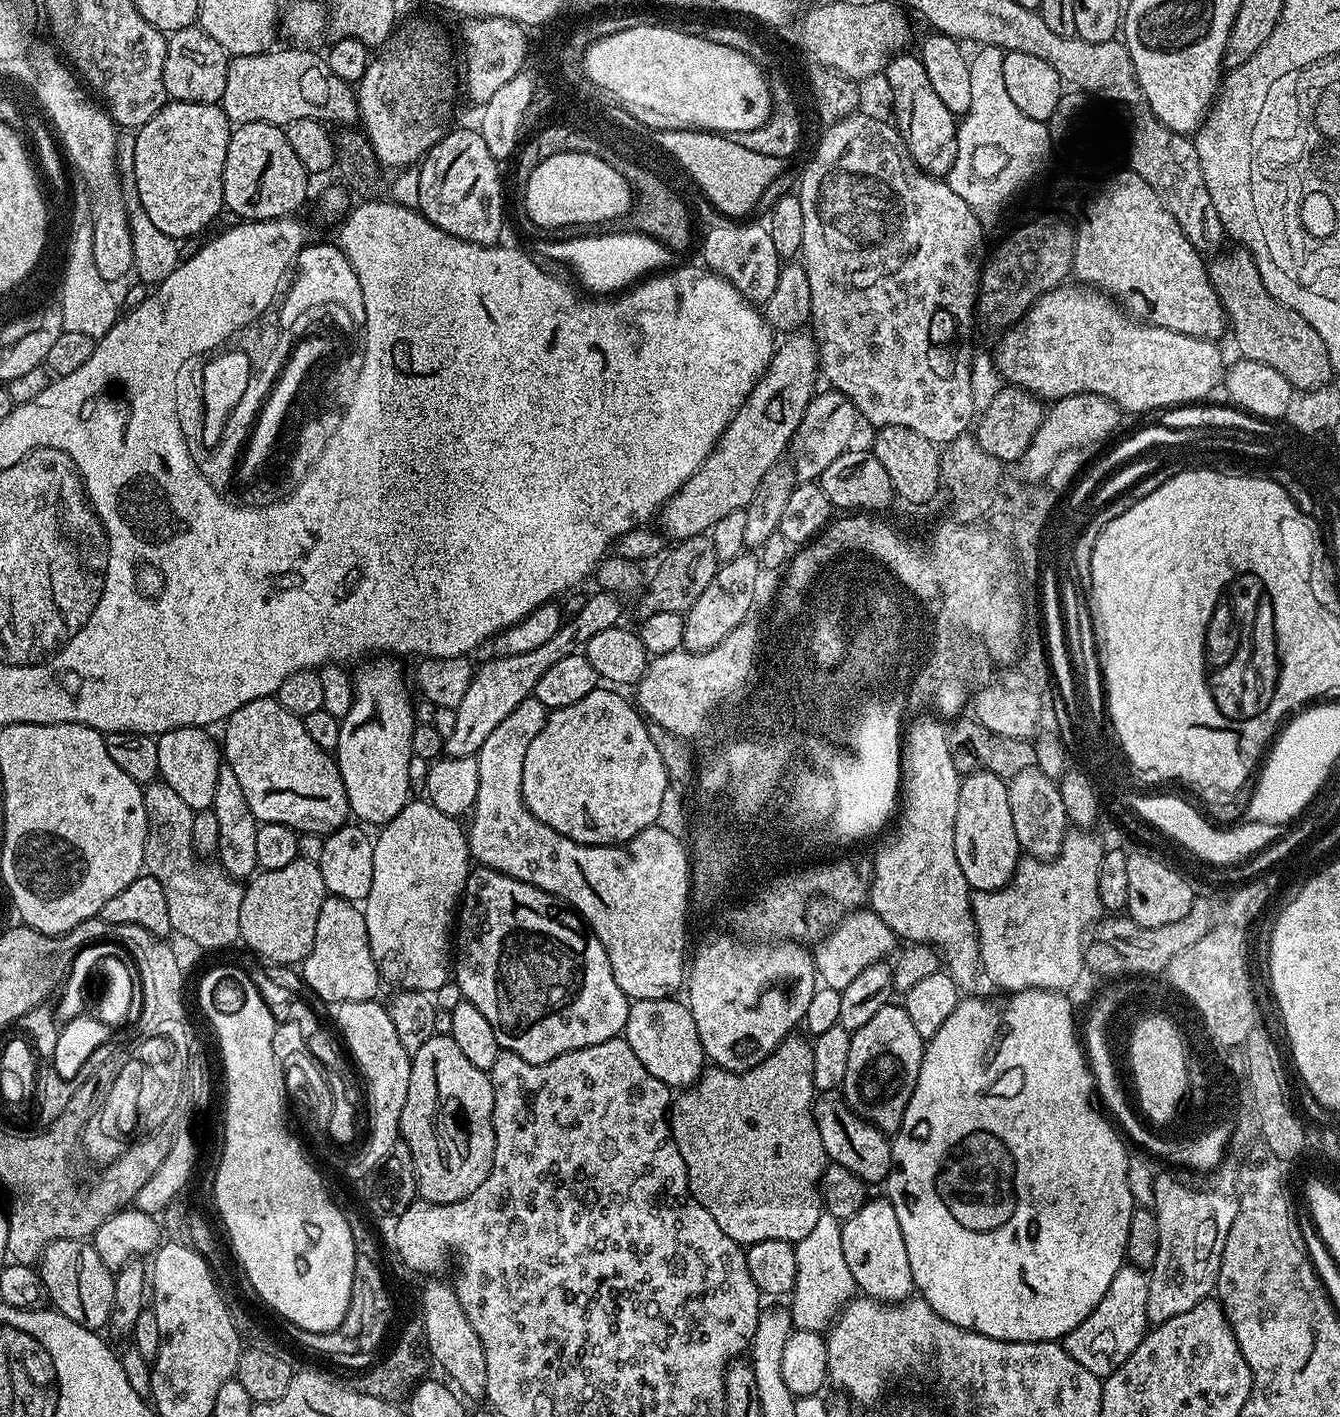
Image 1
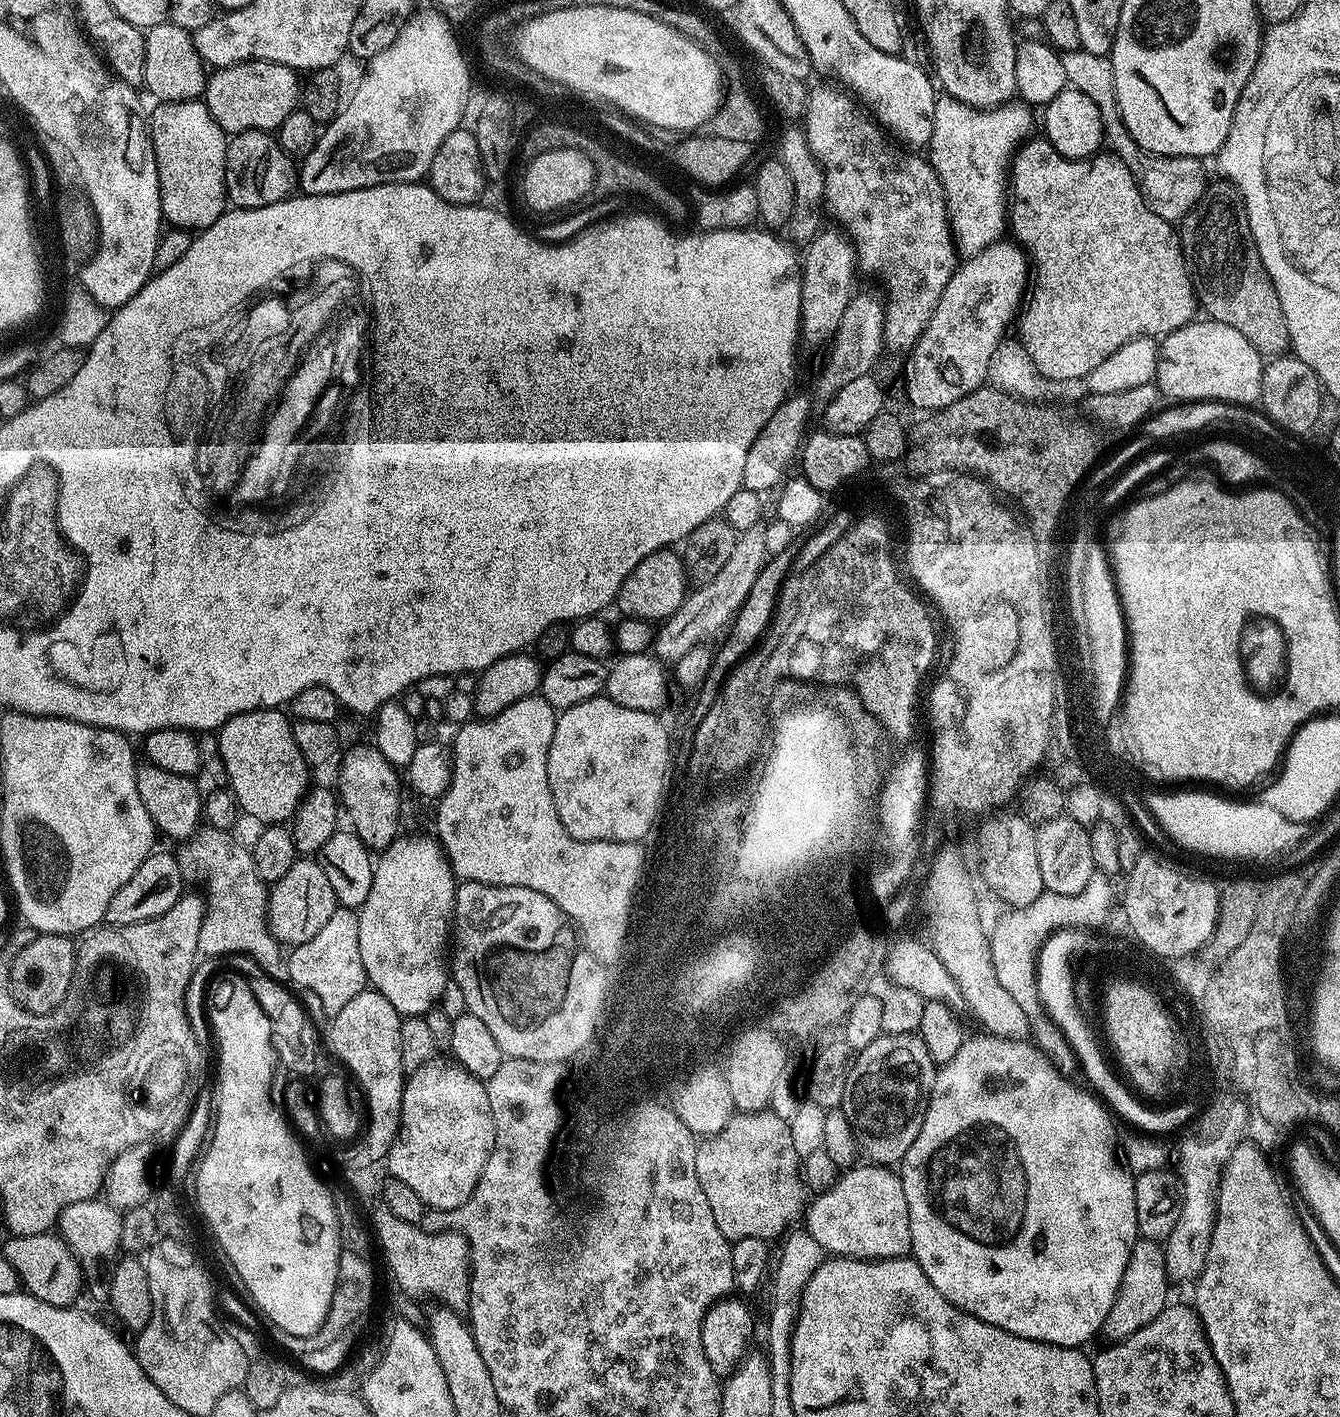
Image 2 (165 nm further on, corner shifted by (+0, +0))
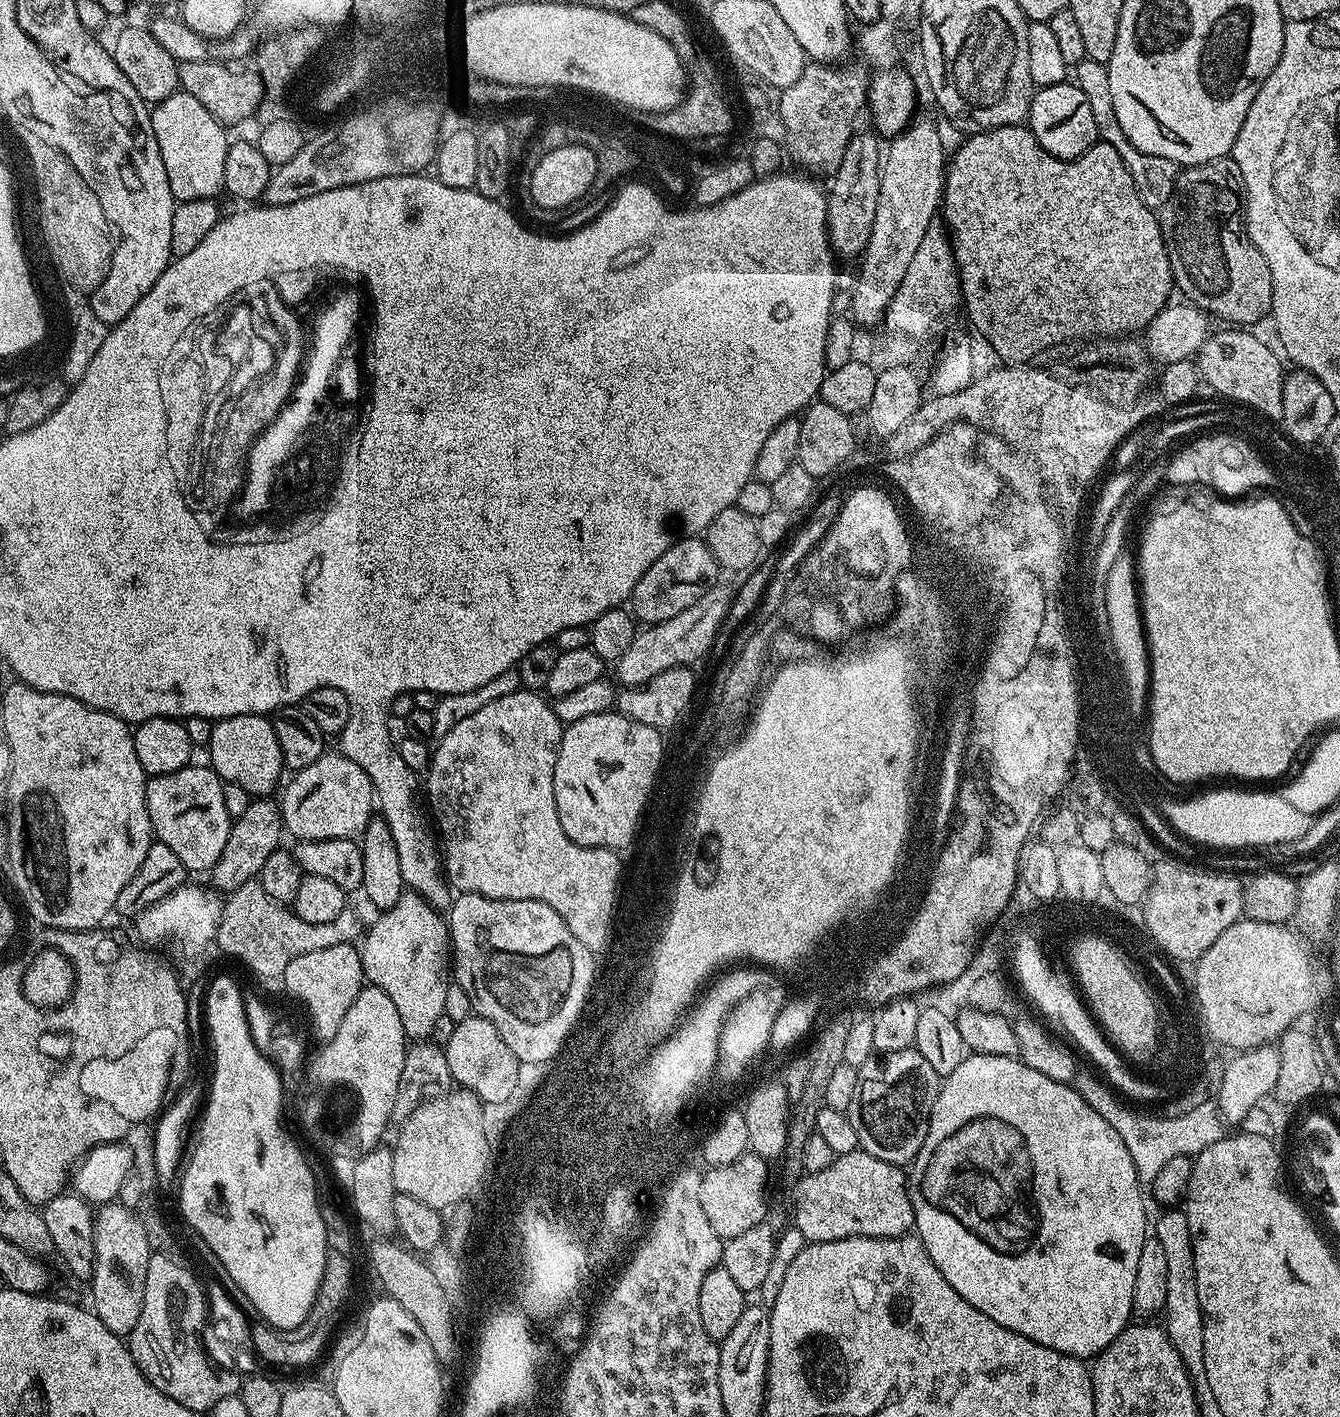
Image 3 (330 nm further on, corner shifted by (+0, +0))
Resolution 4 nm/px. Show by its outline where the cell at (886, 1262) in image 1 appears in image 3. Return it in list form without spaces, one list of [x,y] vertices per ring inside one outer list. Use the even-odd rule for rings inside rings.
[[[863,1150],[836,1156],[826,1170],[805,1174],[796,1186],[794,1204],[794,1226],[802,1230],[805,1241],[813,1244],[855,1236],[906,1236],[916,1223],[905,1169],[898,1164],[882,1162],[882,1158],[874,1158]]]

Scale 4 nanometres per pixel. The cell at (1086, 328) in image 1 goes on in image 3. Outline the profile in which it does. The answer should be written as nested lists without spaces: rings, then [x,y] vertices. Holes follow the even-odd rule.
[[[1248,330],[1213,331],[1204,341],[1198,353],[1199,375],[1217,392],[1228,400],[1237,400],[1270,419],[1279,421],[1282,414],[1282,386],[1286,368],[1280,365],[1281,357],[1271,352]]]

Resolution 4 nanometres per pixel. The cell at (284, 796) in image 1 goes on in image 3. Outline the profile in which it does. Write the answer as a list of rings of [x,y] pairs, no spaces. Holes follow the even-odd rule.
[[[267,715],[235,716],[213,723],[212,737],[206,745],[210,766],[220,775],[220,779],[242,786],[254,798],[264,798],[276,788],[280,772],[285,771],[282,750],[274,734],[274,726]]]

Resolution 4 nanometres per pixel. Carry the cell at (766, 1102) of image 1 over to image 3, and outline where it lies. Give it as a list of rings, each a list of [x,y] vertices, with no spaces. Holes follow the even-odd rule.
[[[745,1154],[732,1164],[710,1168],[704,1183],[702,1210],[721,1240],[738,1238],[738,1234],[750,1230],[750,1226],[765,1223],[764,1191],[768,1188],[768,1168],[769,1161],[755,1154]]]

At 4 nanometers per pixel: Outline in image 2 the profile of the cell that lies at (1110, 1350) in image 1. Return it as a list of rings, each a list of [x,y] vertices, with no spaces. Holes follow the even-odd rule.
[[[1137,1239],[1136,1245],[1130,1250],[1130,1262],[1126,1262],[1126,1270],[1122,1274],[1122,1282],[1114,1298],[1114,1306],[1110,1306],[1110,1314],[1106,1314],[1106,1322],[1102,1329],[1102,1336],[1108,1339],[1105,1341],[1125,1340],[1130,1338],[1130,1334],[1142,1330],[1142,1326],[1154,1322],[1154,1318],[1158,1318],[1158,1314],[1162,1314],[1162,1310],[1169,1303],[1168,1287],[1170,1281],[1163,1243]]]

